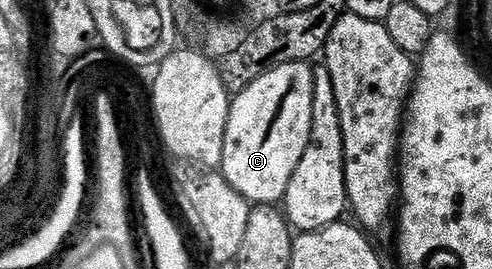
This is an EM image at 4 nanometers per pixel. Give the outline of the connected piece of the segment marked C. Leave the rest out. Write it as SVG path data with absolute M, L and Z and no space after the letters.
M307 61L283 63L255 79L255 83L229 102L227 135L223 139L223 159L219 168L227 183L231 183L231 187L253 205L277 205L284 198L291 175L295 175L295 167L299 167L299 159L303 159L303 151L307 151L311 139L313 71L314 66Z

